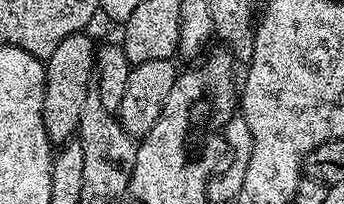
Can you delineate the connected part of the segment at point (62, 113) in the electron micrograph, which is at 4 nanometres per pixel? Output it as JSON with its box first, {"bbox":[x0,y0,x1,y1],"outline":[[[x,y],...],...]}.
{"bbox":[42,31,97,145],"outline":[[[76,31],[46,60],[44,69],[44,104],[42,117],[46,125],[48,140],[53,145],[63,145],[79,132],[82,108],[86,105],[88,92],[94,87],[97,44],[92,43],[88,33]]]}

